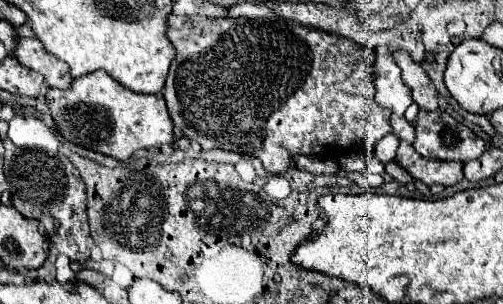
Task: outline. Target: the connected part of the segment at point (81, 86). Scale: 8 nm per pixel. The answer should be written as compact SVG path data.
M104 70L74 78L66 90L50 88L46 104L60 136L116 160L128 160L140 148L160 148L174 140L164 96L130 92Z

